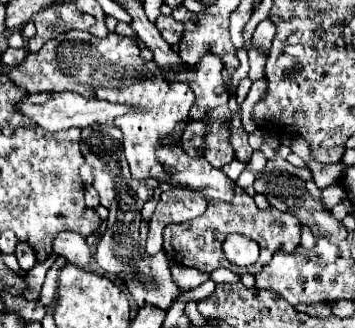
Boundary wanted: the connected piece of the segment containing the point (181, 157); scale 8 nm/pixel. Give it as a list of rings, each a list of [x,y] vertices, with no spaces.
[[[162,147],[158,149],[158,159],[174,171],[172,183],[200,189],[208,199],[232,201],[234,197],[234,181],[220,169],[214,169],[204,157],[190,157],[182,151],[182,147]]]

